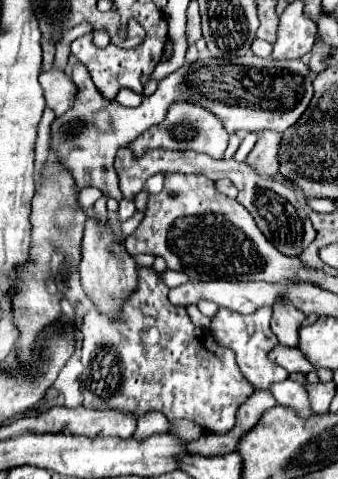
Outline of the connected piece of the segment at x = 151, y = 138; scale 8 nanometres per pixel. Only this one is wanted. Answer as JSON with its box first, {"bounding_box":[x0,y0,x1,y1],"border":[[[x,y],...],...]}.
{"bounding_box":[129,103,229,159],"border":[[[175,103],[169,109],[169,115],[165,117],[163,123],[153,125],[149,131],[145,131],[135,141],[131,141],[129,147],[133,149],[135,155],[141,155],[143,151],[153,147],[161,147],[161,149],[179,149],[179,151],[193,149],[211,155],[213,159],[223,159],[227,143],[229,143],[229,135],[221,127],[221,121],[215,119],[215,115],[209,115],[209,111],[201,111],[201,107],[193,107],[189,103]]]}

